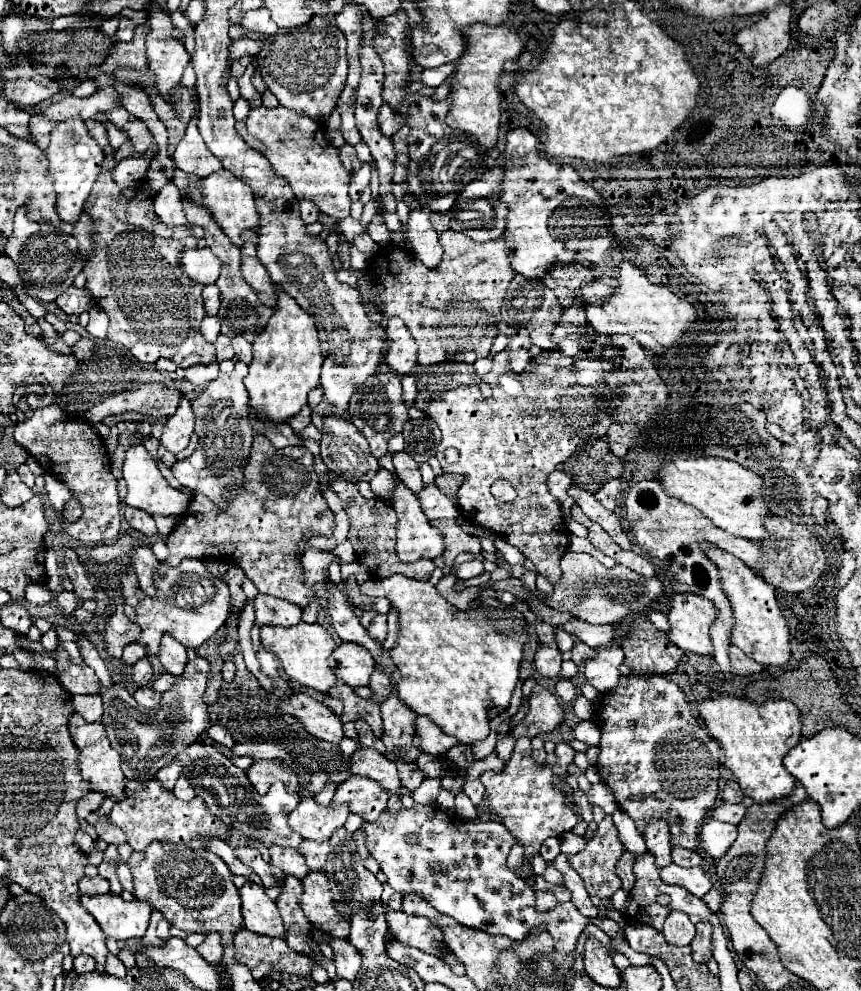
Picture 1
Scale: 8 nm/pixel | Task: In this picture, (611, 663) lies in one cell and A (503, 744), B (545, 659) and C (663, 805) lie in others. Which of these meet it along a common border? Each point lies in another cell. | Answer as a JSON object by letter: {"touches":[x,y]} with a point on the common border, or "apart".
{"A":"apart","B":"apart","C":{"touches":[614,686]}}

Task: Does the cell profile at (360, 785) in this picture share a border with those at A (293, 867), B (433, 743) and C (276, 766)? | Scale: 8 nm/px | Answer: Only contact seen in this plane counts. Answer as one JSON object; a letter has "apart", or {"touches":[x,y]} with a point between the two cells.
{"A":"apart","B":"apart","C":"apart"}

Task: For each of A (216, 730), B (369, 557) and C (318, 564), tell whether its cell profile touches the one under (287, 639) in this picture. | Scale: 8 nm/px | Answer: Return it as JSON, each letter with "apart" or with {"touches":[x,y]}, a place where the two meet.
{"A":"apart","B":"apart","C":"apart"}

